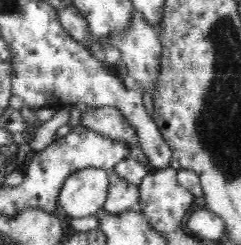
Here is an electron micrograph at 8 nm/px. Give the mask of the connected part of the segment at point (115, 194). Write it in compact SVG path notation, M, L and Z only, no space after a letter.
M112 169L108 171L109 189L104 212L118 216L119 214L136 210L140 202L138 186L128 183Z

